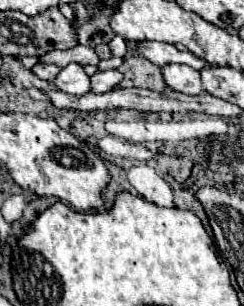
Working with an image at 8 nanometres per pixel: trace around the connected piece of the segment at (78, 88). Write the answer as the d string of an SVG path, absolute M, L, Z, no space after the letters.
M71 63L71 65L63 67L55 79L55 85L59 91L79 95L79 97L91 91L91 79L79 63Z

